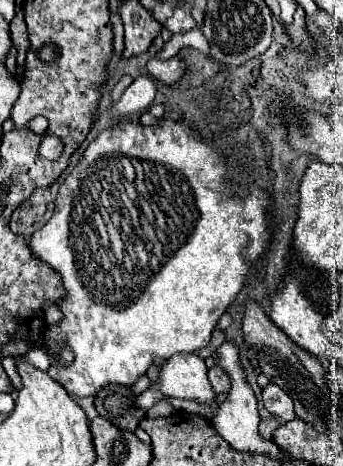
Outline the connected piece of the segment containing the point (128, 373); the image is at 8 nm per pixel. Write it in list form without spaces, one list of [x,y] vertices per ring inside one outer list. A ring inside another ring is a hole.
[[[124,121],[124,123],[118,123],[98,133],[98,137],[86,147],[82,161],[74,167],[74,171],[60,185],[60,191],[56,197],[56,209],[52,217],[42,229],[32,233],[28,239],[32,257],[36,257],[38,261],[44,261],[54,271],[58,271],[58,275],[62,277],[66,295],[56,305],[64,317],[60,323],[46,327],[44,331],[46,347],[40,347],[40,349],[50,359],[48,375],[56,383],[60,383],[70,395],[94,397],[94,393],[98,393],[98,389],[104,389],[106,385],[134,385],[138,377],[146,375],[150,365],[164,365],[164,361],[176,353],[196,353],[210,343],[210,337],[212,337],[212,331],[218,319],[224,315],[226,307],[234,301],[234,297],[244,285],[246,273],[250,271],[250,261],[244,257],[244,253],[246,255],[252,253],[252,257],[258,257],[270,239],[270,221],[268,221],[268,211],[266,211],[270,201],[254,185],[248,187],[246,183],[236,185],[236,183],[226,181],[224,179],[226,173],[228,169],[222,161],[222,153],[214,149],[212,145],[208,145],[194,129],[174,123],[174,121],[160,121],[160,125],[148,125],[148,127],[140,125],[138,121]],[[62,349],[70,349],[74,353],[72,363],[68,365],[60,363]]]

